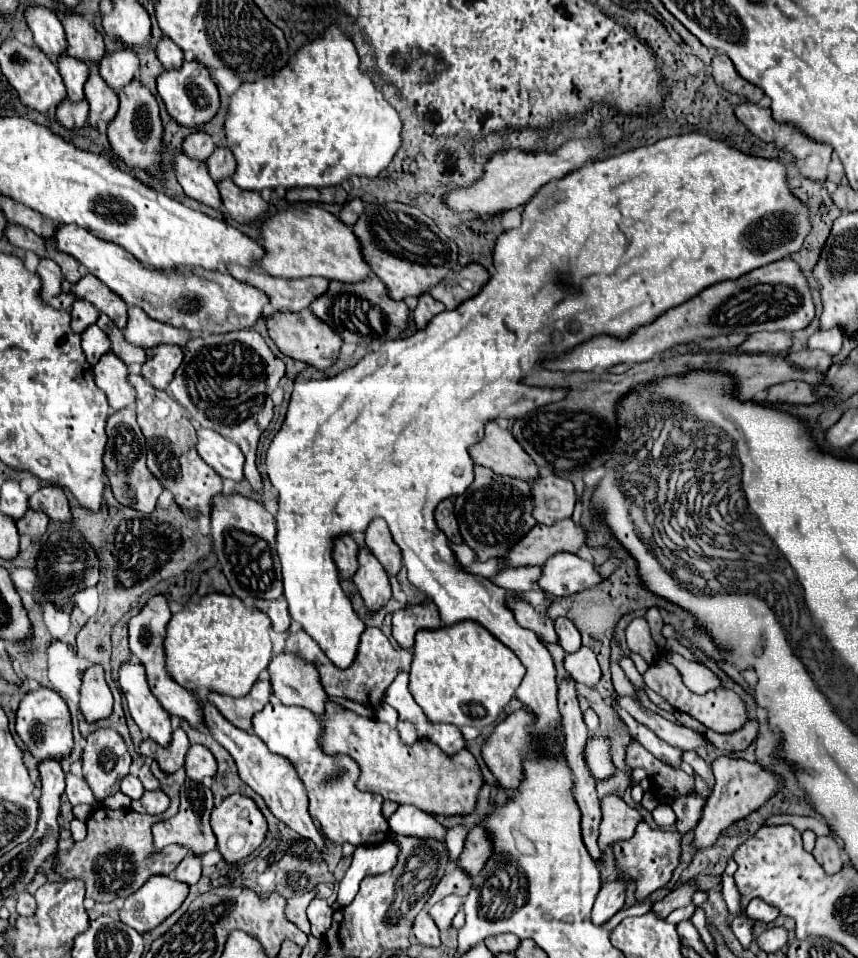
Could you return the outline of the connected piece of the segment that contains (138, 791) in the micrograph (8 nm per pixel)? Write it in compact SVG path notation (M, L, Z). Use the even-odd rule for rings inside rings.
M128 774L120 782L120 792L126 794L128 798L132 798L132 800L138 800L144 794L144 788L142 788L142 782L138 782L138 778L134 774Z

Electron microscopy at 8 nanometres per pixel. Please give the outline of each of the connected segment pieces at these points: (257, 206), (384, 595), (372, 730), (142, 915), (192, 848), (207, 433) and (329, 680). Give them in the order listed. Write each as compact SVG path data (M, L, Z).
M224 178L222 182L218 182L218 190L220 190L224 208L236 222L250 224L268 210L268 204L260 198L258 192L242 190L242 188L234 186L234 182L230 178Z
M366 546L358 550L358 570L352 576L352 582L370 610L380 610L392 596L386 570L382 570L380 562L370 554L370 550L366 550Z
M332 700L326 702L322 724L322 752L330 756L346 754L356 760L360 766L360 776L356 782L358 790L382 794L382 798L396 804L414 804L428 814L460 816L474 810L476 796L482 788L482 774L468 750L460 750L454 758L446 758L446 754L442 754L434 742L426 742L426 738L406 746L400 742L398 730L388 728L388 724L382 724L376 718L364 718L344 710Z
M152 876L150 882L126 898L120 910L120 920L138 934L144 934L176 912L186 896L186 884L168 876Z
M186 780L180 788L180 810L178 810L178 814L170 820L162 820L162 822L152 826L154 846L160 850L168 844L180 844L180 846L188 848L188 854L194 854L194 856L202 856L202 854L214 850L216 848L216 838L214 838L214 832L210 828L212 808L214 808L214 804L212 804L210 788L206 788L200 782Z
M196 428L198 442L196 452L200 458L214 468L222 478L230 478L234 482L240 482L244 478L242 466L244 466L244 454L242 450L224 438L222 434L210 430L210 428Z
M366 628L362 632L358 656L356 656L354 664L350 668L346 668L346 670L338 670L326 658L326 654L322 654L322 650L318 650L316 642L312 642L312 638L306 636L304 630L300 630L296 634L290 634L284 650L286 652L296 652L306 662L314 662L316 664L316 668L320 672L320 682L322 682L324 692L328 694L328 698L348 698L348 700L356 700L360 704L366 704L370 708L376 708L382 702L382 696L384 696L386 688L390 686L390 682L396 678L398 670L410 672L410 662L412 662L412 652L394 650L392 644L388 642L388 638L378 628Z

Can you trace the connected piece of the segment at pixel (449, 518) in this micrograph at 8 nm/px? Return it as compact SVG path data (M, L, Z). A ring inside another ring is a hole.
M442 500L436 510L434 510L434 518L436 518L436 524L442 532L446 532L448 540L454 542L454 544L460 544L462 542L462 536L458 532L458 524L456 524L456 516L454 516L454 504L452 500Z

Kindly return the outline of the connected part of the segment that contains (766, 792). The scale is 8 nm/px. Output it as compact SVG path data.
M728 756L716 758L712 762L712 772L716 776L716 786L714 786L714 790L708 798L710 802L706 802L702 818L696 826L694 848L712 846L718 840L718 834L722 830L726 830L734 820L746 818L748 814L758 810L770 798L770 794L774 794L780 786L780 778L774 772L766 772L754 762L736 760L736 758L728 758Z

